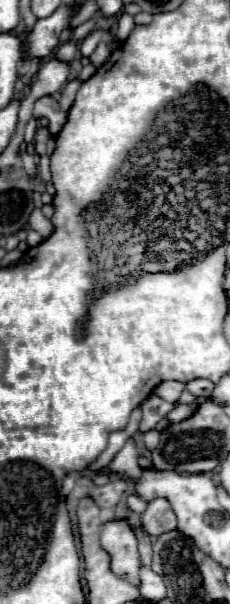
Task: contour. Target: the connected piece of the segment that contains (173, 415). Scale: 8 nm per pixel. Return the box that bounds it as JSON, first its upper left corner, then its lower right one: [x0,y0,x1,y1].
[167,402,197,422]

